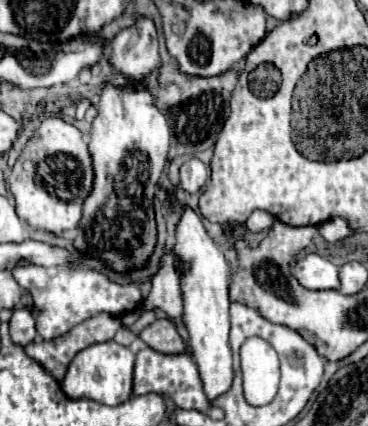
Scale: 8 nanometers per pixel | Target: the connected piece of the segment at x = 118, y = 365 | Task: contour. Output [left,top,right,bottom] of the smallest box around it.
[60,341,134,405]

